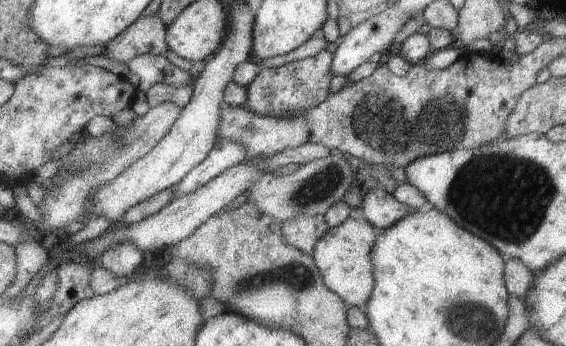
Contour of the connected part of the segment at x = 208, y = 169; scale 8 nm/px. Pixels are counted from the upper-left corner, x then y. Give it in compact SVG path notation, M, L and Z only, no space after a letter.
M217 139L209 155L172 187L177 190L177 196L194 192L221 172L247 159L247 152L242 143Z

